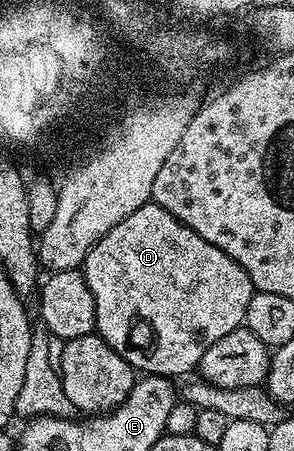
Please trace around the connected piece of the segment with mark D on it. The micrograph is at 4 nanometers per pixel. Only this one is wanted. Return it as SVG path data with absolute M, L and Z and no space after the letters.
M154 202L133 210L125 222L117 222L89 250L81 271L93 294L97 335L109 342L132 368L152 376L176 378L194 373L205 350L246 321L249 302L256 293L249 274L225 250L217 250L213 242L205 242L201 234L189 230L169 210Z

